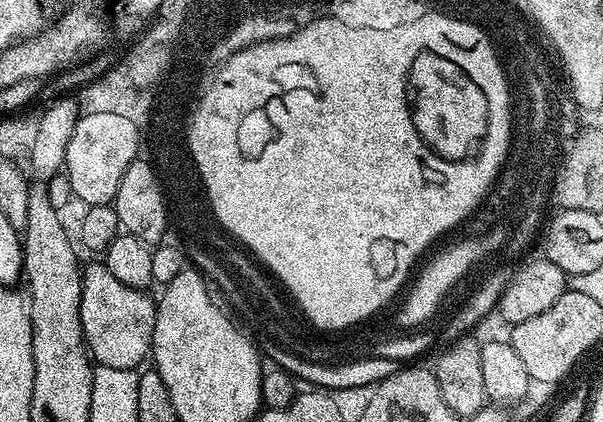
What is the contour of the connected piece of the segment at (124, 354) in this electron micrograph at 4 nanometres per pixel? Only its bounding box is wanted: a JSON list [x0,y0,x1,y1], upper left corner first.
[81,263,157,370]

